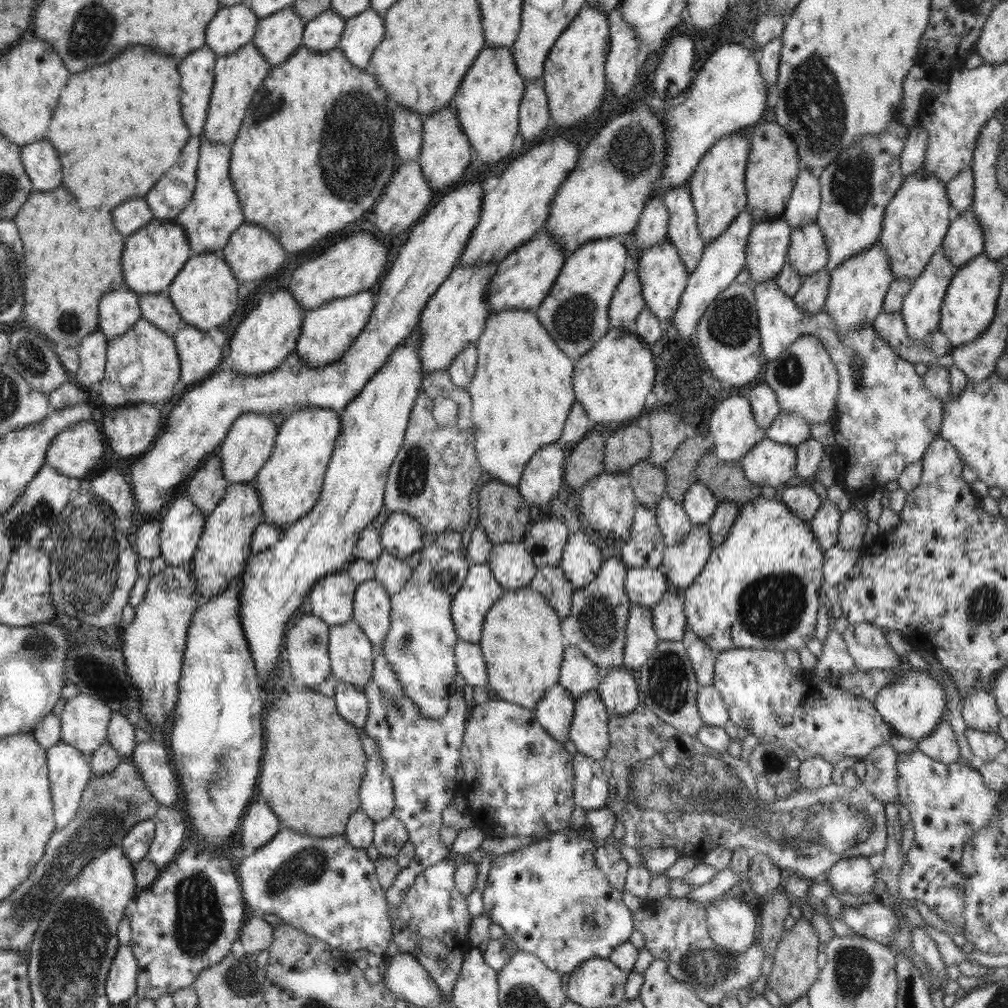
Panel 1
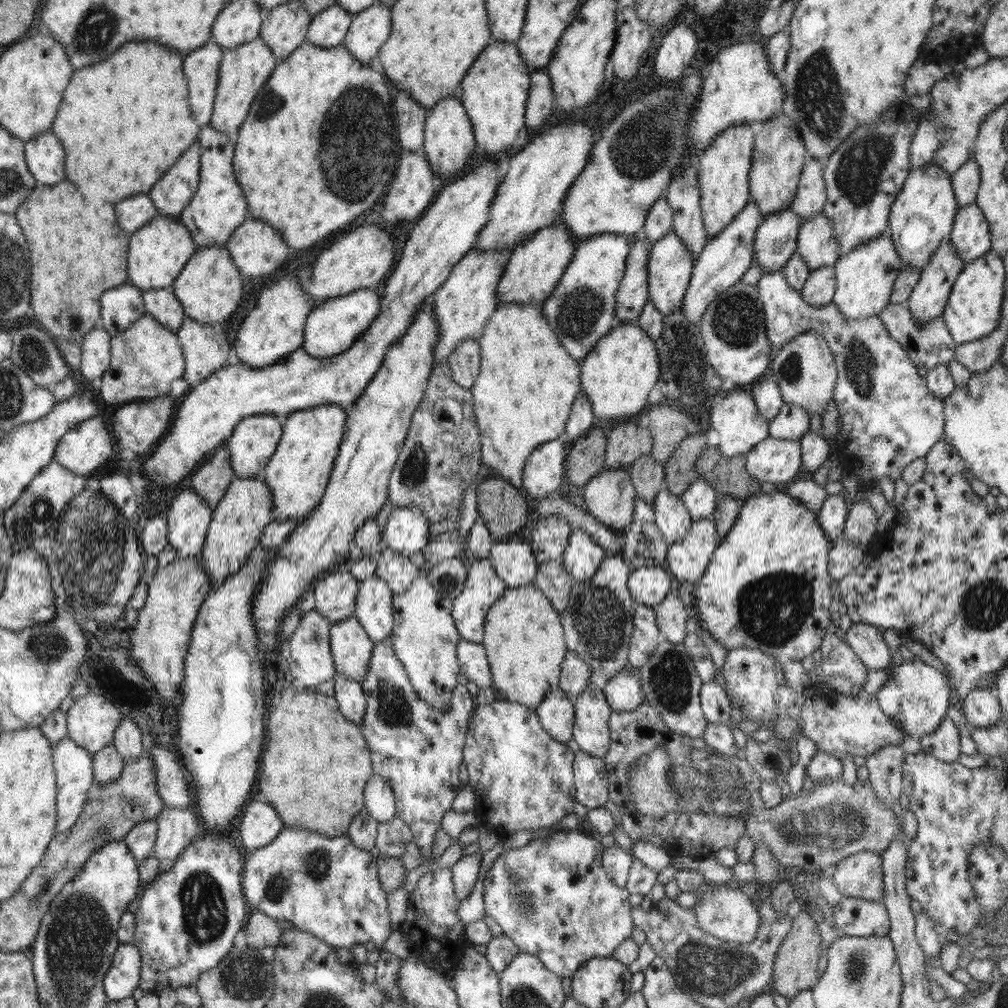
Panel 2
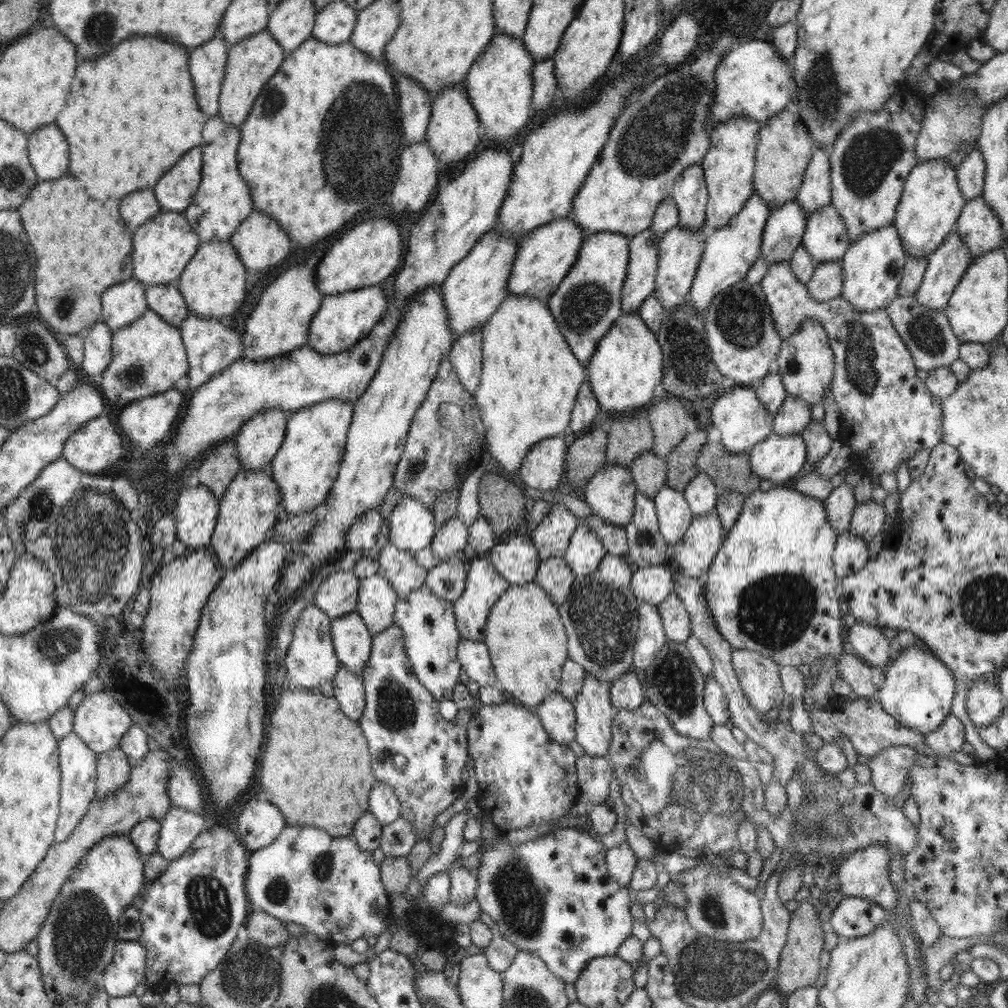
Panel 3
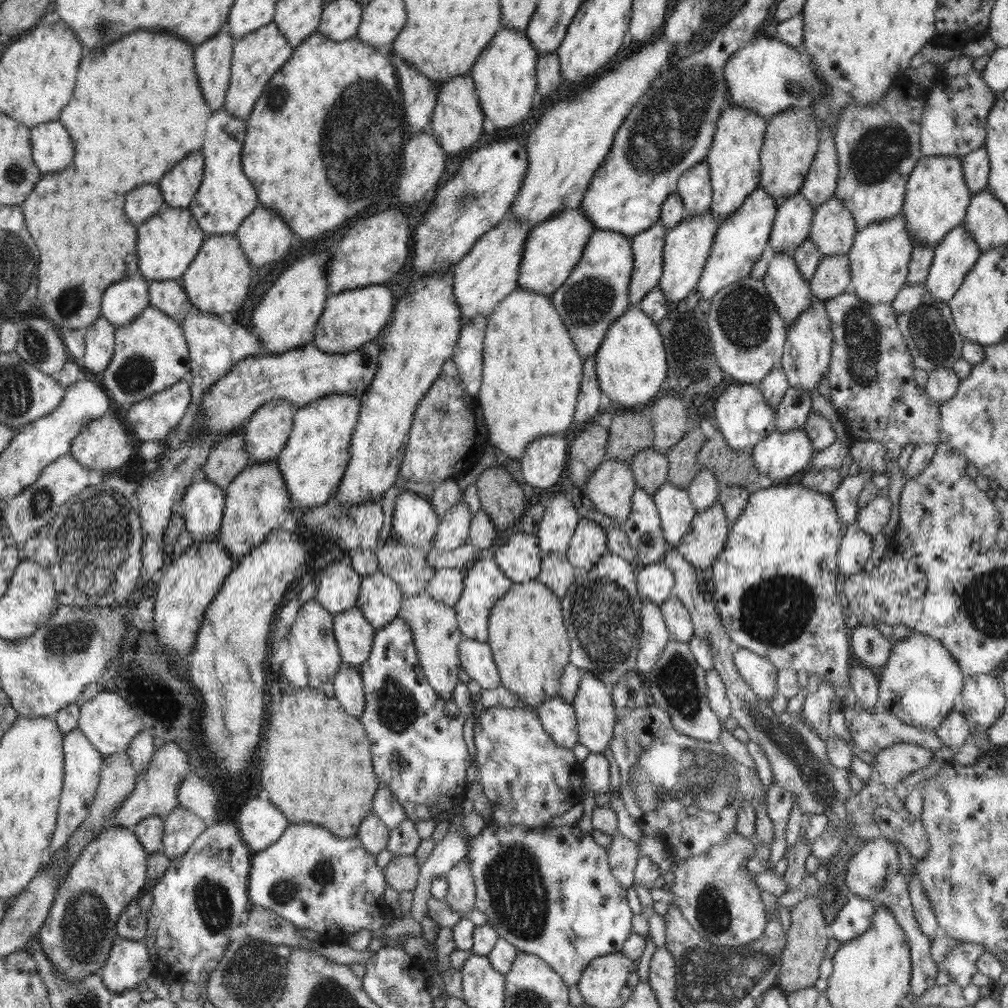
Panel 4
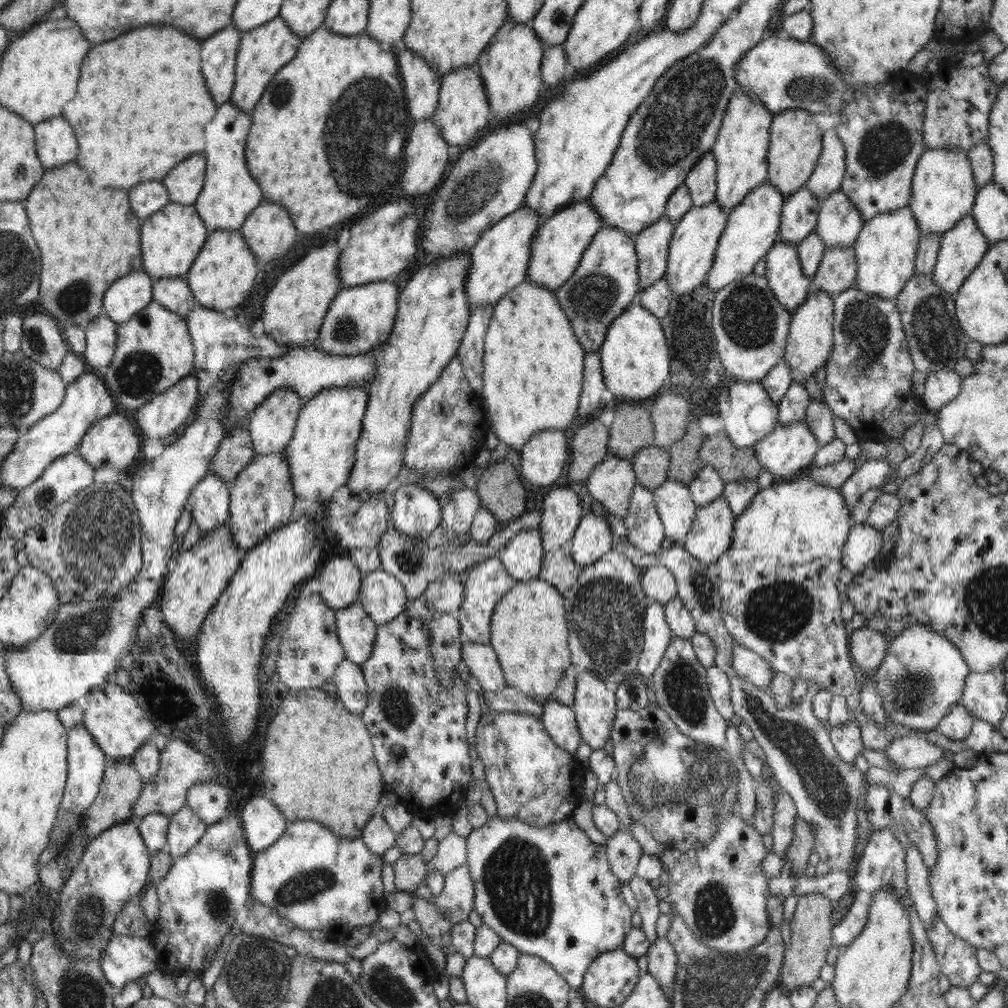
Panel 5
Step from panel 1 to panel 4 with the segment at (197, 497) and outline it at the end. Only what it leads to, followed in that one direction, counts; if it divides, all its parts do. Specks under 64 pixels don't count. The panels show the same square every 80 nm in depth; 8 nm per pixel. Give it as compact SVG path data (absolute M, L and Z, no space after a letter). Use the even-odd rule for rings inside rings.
M228 436L222 442L216 441L208 460L201 468L205 478L225 490L239 472L254 463L244 451L244 444L242 436Z

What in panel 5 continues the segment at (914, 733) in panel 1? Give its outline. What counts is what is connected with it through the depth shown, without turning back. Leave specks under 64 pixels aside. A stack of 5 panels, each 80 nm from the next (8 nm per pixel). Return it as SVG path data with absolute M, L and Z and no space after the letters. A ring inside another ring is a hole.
M909 624L898 635L889 638L889 647L882 664L874 671L872 681L879 692L884 712L890 721L915 731L937 730L940 721L960 702L965 678L970 674L960 651L947 636L928 628L925 624Z

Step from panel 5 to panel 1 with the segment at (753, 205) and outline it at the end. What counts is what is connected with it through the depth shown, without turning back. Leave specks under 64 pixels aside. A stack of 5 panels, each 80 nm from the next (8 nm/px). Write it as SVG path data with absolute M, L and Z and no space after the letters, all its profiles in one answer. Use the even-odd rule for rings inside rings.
M744 210L731 222L731 225L717 236L710 244L706 244L697 267L688 275L687 287L684 289L674 321L680 337L686 339L695 334L698 322L708 305L723 291L728 288L740 271L745 268L748 237L753 227L752 215Z

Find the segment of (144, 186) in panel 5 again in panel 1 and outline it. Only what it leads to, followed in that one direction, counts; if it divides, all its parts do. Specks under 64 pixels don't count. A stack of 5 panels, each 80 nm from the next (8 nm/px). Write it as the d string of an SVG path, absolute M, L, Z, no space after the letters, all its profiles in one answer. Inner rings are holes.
M130 200L112 210L116 230L127 238L152 221L153 214L144 200Z

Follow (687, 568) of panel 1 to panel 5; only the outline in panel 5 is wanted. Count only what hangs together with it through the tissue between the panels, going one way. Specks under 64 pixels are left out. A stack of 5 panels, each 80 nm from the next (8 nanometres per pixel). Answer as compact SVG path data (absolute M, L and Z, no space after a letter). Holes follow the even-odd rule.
M723 495L697 507L694 523L683 540L683 547L702 564L714 567L717 558L732 542L733 524L728 501Z

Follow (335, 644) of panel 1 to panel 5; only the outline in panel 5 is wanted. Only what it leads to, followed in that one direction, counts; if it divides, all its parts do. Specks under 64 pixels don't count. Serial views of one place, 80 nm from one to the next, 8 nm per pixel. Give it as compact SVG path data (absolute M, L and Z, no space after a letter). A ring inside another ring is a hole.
M357 601L335 612L336 632L346 659L362 664L372 652L377 624Z

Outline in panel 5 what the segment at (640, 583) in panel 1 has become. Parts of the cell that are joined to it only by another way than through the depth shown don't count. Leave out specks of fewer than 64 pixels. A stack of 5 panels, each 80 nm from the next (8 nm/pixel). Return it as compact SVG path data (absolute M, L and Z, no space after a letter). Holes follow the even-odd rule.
M651 566L642 569L642 589L648 600L665 605L677 597L674 575L665 566Z

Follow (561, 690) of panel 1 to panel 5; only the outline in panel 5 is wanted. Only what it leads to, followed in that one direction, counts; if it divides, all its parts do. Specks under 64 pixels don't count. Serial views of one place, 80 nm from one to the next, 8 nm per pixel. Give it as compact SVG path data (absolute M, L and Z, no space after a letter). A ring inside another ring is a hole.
M548 700L543 703L541 721L548 736L560 748L574 755L578 745L583 740L572 707L564 706L564 704L554 700Z

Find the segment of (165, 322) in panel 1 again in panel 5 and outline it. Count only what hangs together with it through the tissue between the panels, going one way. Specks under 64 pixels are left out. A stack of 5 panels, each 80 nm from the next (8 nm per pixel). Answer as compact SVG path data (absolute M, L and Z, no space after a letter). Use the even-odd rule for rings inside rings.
M153 278L153 300L161 304L164 309L185 318L200 304L194 298L185 278Z

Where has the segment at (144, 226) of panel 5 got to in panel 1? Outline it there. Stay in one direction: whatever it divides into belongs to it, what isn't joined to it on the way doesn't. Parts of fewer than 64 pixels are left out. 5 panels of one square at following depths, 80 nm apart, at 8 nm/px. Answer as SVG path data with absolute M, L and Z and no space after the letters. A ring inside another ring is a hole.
M154 218L145 227L139 228L125 239L121 254L124 287L140 294L165 292L184 263L193 255L186 233L173 221Z

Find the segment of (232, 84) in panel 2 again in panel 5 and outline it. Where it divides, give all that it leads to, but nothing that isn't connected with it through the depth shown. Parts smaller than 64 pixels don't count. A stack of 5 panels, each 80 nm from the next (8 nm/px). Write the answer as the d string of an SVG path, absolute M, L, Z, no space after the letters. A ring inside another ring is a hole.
M279 15L266 24L241 32L235 58L235 83L229 102L238 109L251 113L272 77L295 57L301 40L302 38L298 38Z

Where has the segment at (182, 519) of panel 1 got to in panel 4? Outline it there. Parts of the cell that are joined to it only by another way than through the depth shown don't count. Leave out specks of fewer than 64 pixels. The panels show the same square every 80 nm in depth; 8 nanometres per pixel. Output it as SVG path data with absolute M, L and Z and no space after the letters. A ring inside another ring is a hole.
M204 479L185 490L182 506L185 526L194 543L206 542L218 534L223 522L225 491Z

